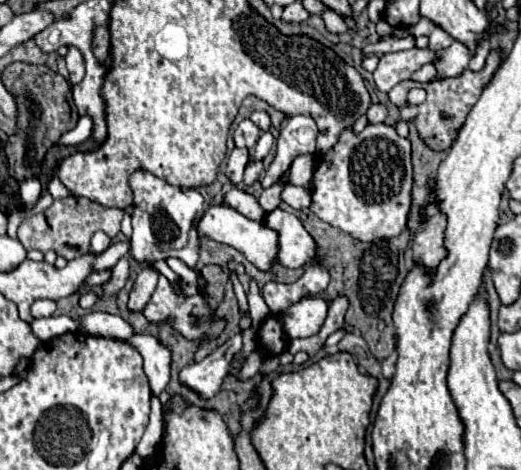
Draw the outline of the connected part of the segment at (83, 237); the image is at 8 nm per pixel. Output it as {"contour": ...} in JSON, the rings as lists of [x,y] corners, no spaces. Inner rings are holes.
{"contour":[[[61,198],[53,200],[53,204],[37,216],[29,216],[19,224],[19,242],[29,250],[35,248],[39,252],[49,252],[53,250],[57,256],[63,256],[65,260],[79,258],[83,254],[91,252],[91,238],[97,230],[103,230],[111,238],[119,234],[121,220],[123,220],[125,210],[123,208],[105,208],[89,198]]]}

